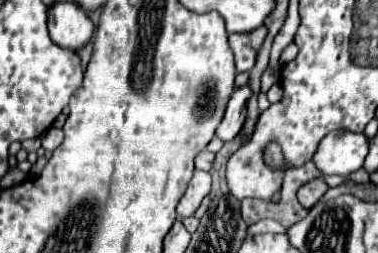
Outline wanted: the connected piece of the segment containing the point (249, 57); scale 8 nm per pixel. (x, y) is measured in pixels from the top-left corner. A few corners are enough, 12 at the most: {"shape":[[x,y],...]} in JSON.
{"shape":[[264,26],[230,34],[238,72],[252,70]]}

